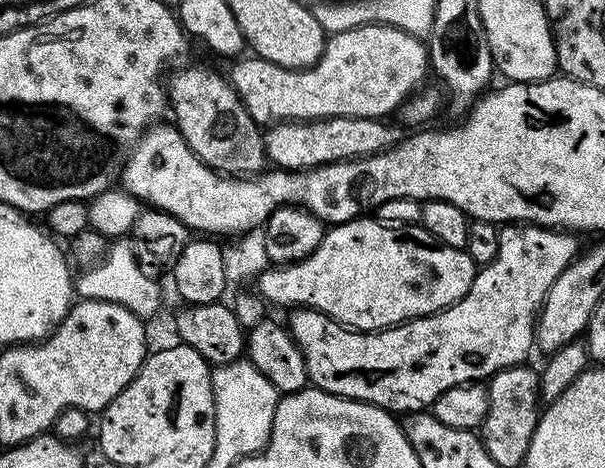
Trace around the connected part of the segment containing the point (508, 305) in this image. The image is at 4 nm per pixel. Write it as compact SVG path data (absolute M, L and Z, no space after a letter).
M510 224L501 231L502 243L498 249L496 260L492 260L484 267L481 267L475 273L472 280L472 288L468 288L466 295L456 304L452 304L448 308L444 308L435 314L429 314L423 318L412 318L409 322L402 323L401 326L390 326L387 330L375 330L367 332L364 330L352 330L349 326L342 326L334 318L330 318L327 314L321 314L318 310L307 310L305 308L294 308L289 311L290 322L288 321L288 329L292 337L296 340L296 344L300 348L300 352L304 356L304 364L308 368L308 376L310 382L317 389L335 394L341 398L351 398L354 402L370 402L374 406L380 406L384 410L391 412L399 412L398 410L406 410L405 412L426 412L433 407L434 402L443 394L448 392L448 388L456 388L462 386L466 382L481 383L488 380L497 370L503 368L512 368L513 366L521 366L527 361L526 358L530 354L530 349L536 346L536 327L538 325L538 316L542 313L542 306L546 303L548 292L552 288L552 284L556 284L556 276L560 276L560 272L564 272L564 268L568 268L568 264L573 262L580 253L580 245L573 233L547 228L545 226L535 226L533 224Z

